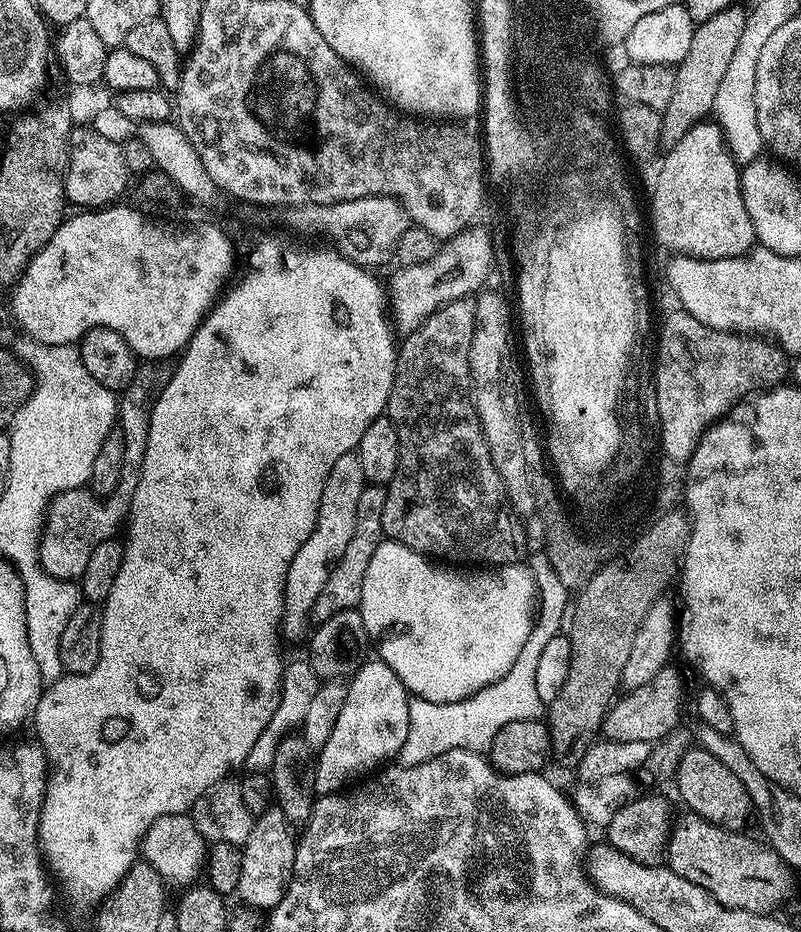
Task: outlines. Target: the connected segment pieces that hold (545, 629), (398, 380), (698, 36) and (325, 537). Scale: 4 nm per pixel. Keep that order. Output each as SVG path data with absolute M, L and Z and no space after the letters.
M533 563L531 570L536 575L538 615L530 630L530 638L526 638L526 646L522 646L522 654L518 654L514 666L510 666L510 670L506 670L498 682L478 690L465 700L439 704L419 698L409 699L410 730L406 730L406 742L402 742L398 757L403 767L418 766L423 760L446 754L455 748L487 753L502 726L510 722L539 720L545 715L546 702L538 698L538 662L550 638L561 635L565 627L570 612L570 596L568 600L568 588L563 578L556 573L554 565Z
M464 296L449 304L443 304L438 311L430 314L418 330L403 337L396 354L396 373L390 390L386 415L394 422L394 430L398 430L398 470L394 478L386 486L386 506L382 506L382 530L385 537L396 540L402 546L410 546L410 550L420 552L429 558L439 558L456 566L499 566L502 564L519 564L525 559L526 547L521 543L520 528L503 512L501 504L501 479L498 470L494 470L494 462L490 458L490 450L484 441L480 429L480 420L476 417L476 408L472 404L470 377L468 375L468 355L470 342L474 338L476 325L476 302L472 296Z
M733 6L714 14L714 18L706 18L706 22L696 24L694 38L690 38L690 50L680 64L675 65L676 81L674 94L664 109L660 121L661 145L676 144L695 124L705 119L714 106L714 98L718 98L718 86L722 86L722 77L730 66L730 58L734 56L734 49L738 46L738 38L742 38L742 30L746 26L745 9Z
M355 452L342 454L338 462L334 462L330 474L326 478L326 486L322 486L322 502L318 506L318 518L314 522L314 530L310 530L310 538L302 542L298 554L288 567L284 583L284 619L282 632L285 637L296 640L310 628L310 615L319 591L326 584L330 570L346 554L346 546L350 546L350 538L354 538L354 521L358 518L358 497L366 486L362 474L362 462Z

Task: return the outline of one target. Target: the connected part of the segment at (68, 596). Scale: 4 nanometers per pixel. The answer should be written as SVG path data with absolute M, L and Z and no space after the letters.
M32 546L32 568L24 570L20 575L24 582L24 597L26 598L26 628L30 638L30 654L34 654L34 662L38 662L38 674L45 685L58 682L60 677L65 675L62 666L62 658L58 654L58 642L62 642L62 630L66 630L66 622L70 622L70 614L80 607L82 603L82 593L79 583L76 580L60 580L52 576L44 569L44 566L38 566L40 560L40 546Z

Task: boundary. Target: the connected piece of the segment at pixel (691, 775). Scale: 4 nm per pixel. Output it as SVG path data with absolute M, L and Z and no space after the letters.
M692 746L677 767L674 784L684 799L684 804L693 816L701 816L719 828L728 828L732 832L747 829L748 819L754 816L751 796L746 786L739 781L728 766L724 766L718 758L708 753L704 748Z

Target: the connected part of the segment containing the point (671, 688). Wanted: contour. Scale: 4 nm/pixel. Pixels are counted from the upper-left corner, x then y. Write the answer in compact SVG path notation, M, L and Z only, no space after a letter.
M665 666L653 680L625 691L613 703L604 717L603 735L609 740L634 740L647 744L658 742L681 723L680 707L683 704L684 680L672 666Z

